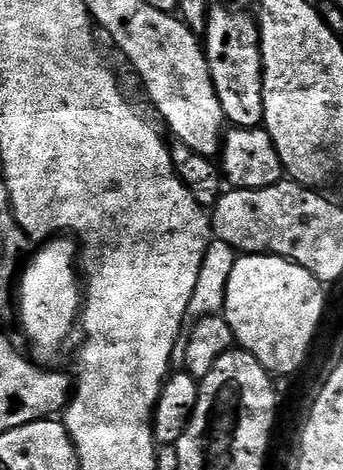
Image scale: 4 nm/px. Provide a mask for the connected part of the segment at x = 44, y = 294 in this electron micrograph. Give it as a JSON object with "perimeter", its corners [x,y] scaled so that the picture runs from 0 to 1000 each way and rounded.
{"perimeter":[[[166,500],[131,511],[128,521],[87,553],[67,566],[52,591],[52,683],[93,732],[90,757],[117,772],[152,772],[163,757],[187,743],[210,698],[224,698],[227,677],[239,666],[239,598],[227,587],[227,521],[219,511],[187,500]]]}

